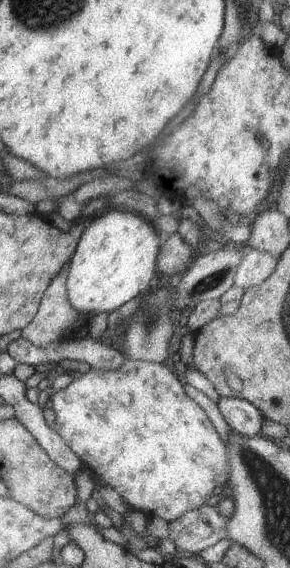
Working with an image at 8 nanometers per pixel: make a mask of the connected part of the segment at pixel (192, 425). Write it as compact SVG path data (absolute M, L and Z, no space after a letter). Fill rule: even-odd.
M127 360L118 370L96 370L91 368L85 374L75 374L73 381L63 391L51 391L49 403L56 415L54 430L66 441L70 449L82 459L85 466L117 491L130 509L140 510L149 518L161 517L168 523L179 519L185 512L197 509L207 503L207 499L213 495L213 489L227 483L230 475L226 445L209 420L207 413L197 402L187 396L184 383L182 377L177 376L176 372L171 371L171 368L169 369L163 364L149 363L143 360Z

